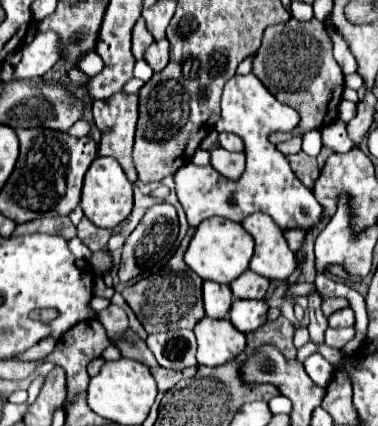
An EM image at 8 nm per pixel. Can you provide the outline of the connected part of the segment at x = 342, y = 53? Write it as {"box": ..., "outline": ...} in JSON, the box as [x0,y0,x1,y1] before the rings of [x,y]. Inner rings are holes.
{"box":[325,20,357,76],"outline":[[[331,20],[325,22],[325,28],[327,28],[327,32],[329,32],[329,36],[331,36],[333,44],[335,44],[335,60],[337,60],[337,64],[341,66],[343,74],[347,76],[347,74],[357,72],[357,62],[355,62],[355,58],[353,58],[349,46],[347,46],[347,42],[345,42],[343,36],[339,34],[339,30],[333,26]]]}

